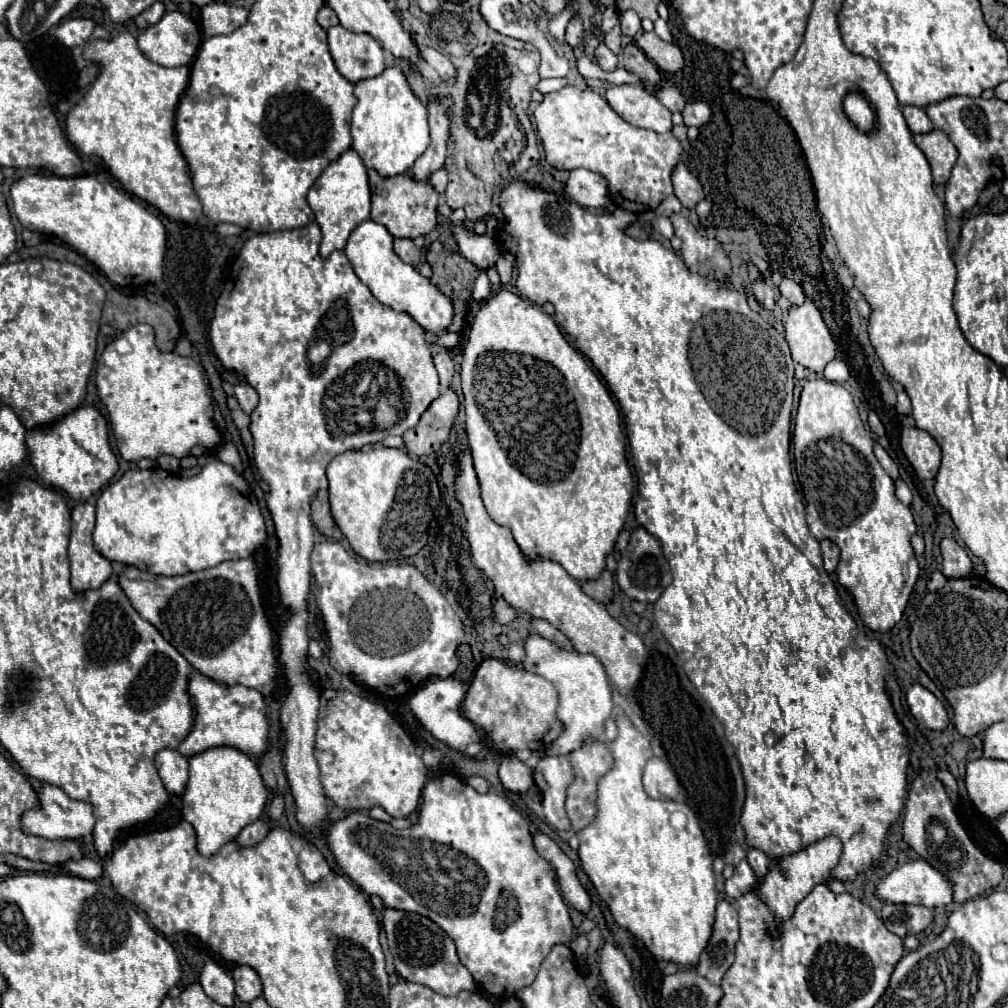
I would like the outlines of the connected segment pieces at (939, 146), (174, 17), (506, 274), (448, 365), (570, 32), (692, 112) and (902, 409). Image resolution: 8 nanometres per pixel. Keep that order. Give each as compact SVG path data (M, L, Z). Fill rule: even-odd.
M932 130L928 134L916 134L914 142L924 152L924 156L932 168L934 184L944 184L950 178L950 172L958 158L954 144L940 130Z
M166 12L158 24L146 28L138 36L140 52L154 64L164 68L186 66L198 52L200 32L192 20L180 12ZM186 34L194 36L194 42L186 42Z
M504 252L494 266L502 266L502 284L508 284L512 278L512 270L514 270L514 254Z
M442 350L434 356L434 364L436 364L436 370L440 374L440 386L442 386L442 390L446 390L450 386L452 376L454 376L454 360L448 352Z
M574 18L570 24L568 24L568 28L566 28L566 40L568 40L568 44L570 46L578 46L580 42L582 42L582 22L578 20L578 18Z
M690 102L682 110L682 116L684 116L686 126L700 128L702 124L706 124L710 120L710 106L706 102Z
M902 388L896 390L896 410L898 410L898 414L902 414L902 416L908 416L910 410L912 410L910 398L908 398L908 394L906 394Z

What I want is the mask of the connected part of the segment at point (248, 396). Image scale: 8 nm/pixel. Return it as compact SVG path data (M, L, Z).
M238 384L238 386L234 386L234 396L236 396L240 408L242 408L246 414L250 414L250 412L256 408L256 404L258 404L258 394L256 394L256 390L254 390L252 386L248 386L248 384Z

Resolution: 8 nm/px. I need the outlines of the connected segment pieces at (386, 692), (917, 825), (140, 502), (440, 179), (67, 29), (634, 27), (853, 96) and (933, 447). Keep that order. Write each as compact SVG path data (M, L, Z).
M320 542L314 546L314 552L312 552L312 574L314 574L314 596L316 596L316 606L322 614L322 620L324 620L324 628L328 632L328 640L330 640L330 652L328 652L328 658L330 658L330 664L332 668L336 668L338 672L346 674L352 678L352 682L364 686L364 688L370 688L370 690L376 690L380 692L382 696L388 696L388 698L398 698L398 696L404 696L408 692L412 692L416 686L420 686L426 678L432 678L432 676L438 676L438 678L448 678L456 672L458 668L458 658L456 658L456 648L460 646L462 638L464 638L464 624L462 620L458 618L458 614L450 608L450 604L446 602L446 598L424 578L424 574L412 566L412 564L398 564L398 562L392 562L392 564L370 564L370 562L364 562L364 560L358 560L354 558L352 554L348 554L344 550L342 544L338 542Z
M920 770L910 784L902 832L908 846L912 846L924 860L928 860L934 868L940 868L954 882L954 902L958 904L992 890L1002 880L1002 866L974 846L968 832L960 824L956 806L952 804L946 786L934 776L932 770Z
M210 458L196 476L178 478L162 468L128 470L120 480L108 484L96 500L94 548L108 560L138 566L158 576L182 576L212 568L226 560L250 558L266 540L266 526L256 496L234 466Z
M442 168L440 172L434 172L434 176L432 176L432 180L430 180L430 186L432 186L438 194L444 194L446 182L448 182L448 178L446 178L446 170Z
M74 18L74 20L68 20L68 22L58 24L52 34L66 48L76 48L76 46L86 46L88 44L92 30L94 30L94 22L92 20Z
M628 10L622 14L620 18L620 26L622 26L622 34L628 36L628 38L634 38L634 34L640 30L640 18L636 12Z
M862 92L846 94L846 116L856 124L858 130L862 130L862 132L874 130L876 114Z
M904 428L900 436L902 452L922 480L932 480L940 468L940 446L920 428Z

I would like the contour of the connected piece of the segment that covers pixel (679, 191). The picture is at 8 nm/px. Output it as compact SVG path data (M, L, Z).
M682 162L676 166L672 174L672 182L674 182L674 194L682 202L684 208L694 210L694 206L704 198L702 184Z

